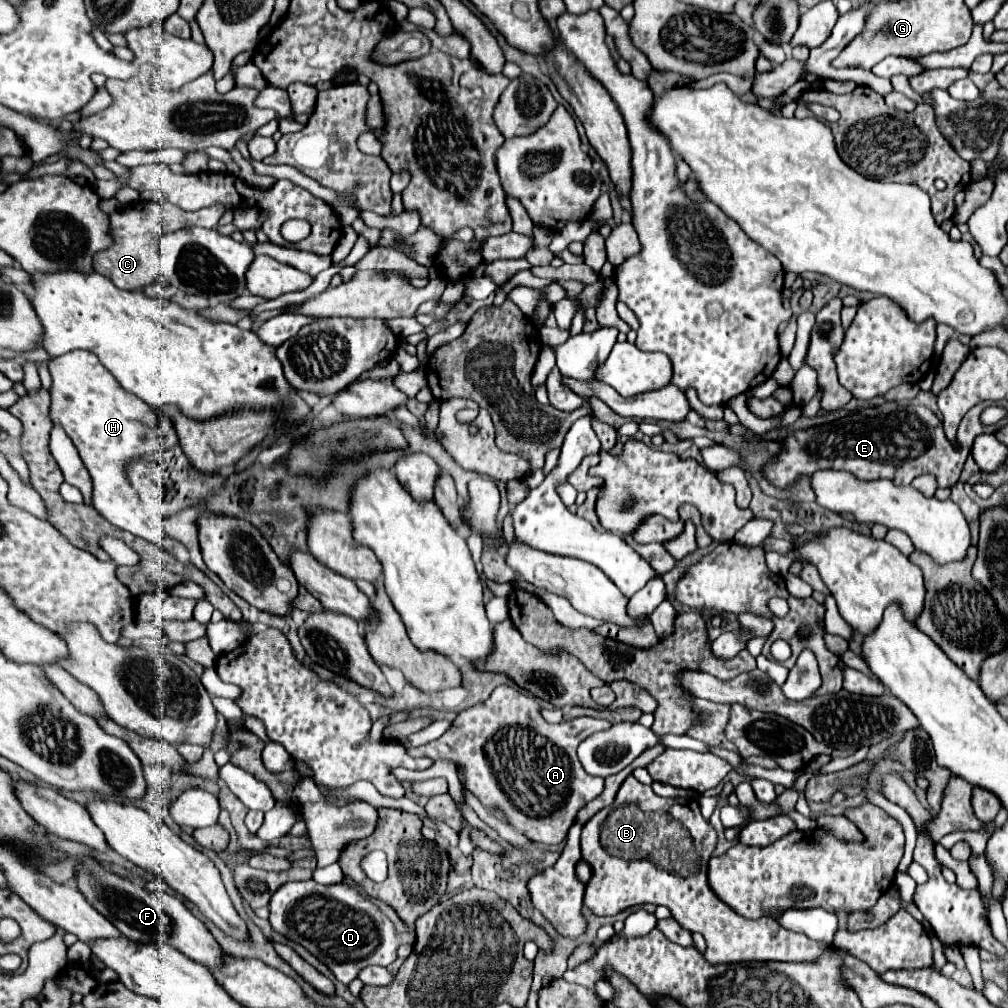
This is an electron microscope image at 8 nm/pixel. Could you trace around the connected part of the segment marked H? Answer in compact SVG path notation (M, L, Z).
M73 350L65 356L51 358L49 372L53 380L49 418L67 432L91 474L93 508L113 526L161 546L165 532L163 528L147 528L147 516L139 492L127 478L127 468L141 456L173 448L179 442L173 422L159 416L141 398L125 392L93 352Z

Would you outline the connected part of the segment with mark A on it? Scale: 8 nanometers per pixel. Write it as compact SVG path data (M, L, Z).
M499 686L487 702L459 712L441 738L407 752L453 762L457 772L463 774L465 788L483 806L495 810L501 820L533 842L561 844L577 812L603 792L603 780L589 776L581 768L577 746L591 734L609 728L611 722L601 718L575 718L571 722L549 724L541 716L537 698L523 694L519 688Z

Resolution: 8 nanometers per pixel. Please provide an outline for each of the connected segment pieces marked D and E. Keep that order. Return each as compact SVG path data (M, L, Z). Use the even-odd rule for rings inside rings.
M315 880L287 882L271 896L269 910L271 926L305 946L343 984L349 984L371 964L389 966L397 958L399 944L413 944L413 934L395 934L391 920L351 884L323 886Z
M883 402L877 408L861 408L859 412L851 412L845 418L839 418L835 422L827 422L821 426L813 426L813 428L805 428L805 430L797 430L797 432L789 432L787 436L783 436L781 440L781 452L771 458L769 462L765 462L763 466L763 476L777 488L787 490L789 486L793 486L799 478L803 476L813 476L819 470L847 470L853 476L857 476L859 480L879 480L879 478L887 478L891 480L895 486L909 486L917 476L923 474L933 474L937 478L939 488L951 488L961 474L961 468L965 464L965 458L971 450L973 438L979 434L993 434L997 424L983 424L981 422L981 412L987 408L987 402L977 404L975 408L971 408L967 414L977 414L977 416L967 416L963 418L963 424L957 432L957 446L947 440L947 436L943 434L941 422L937 420L937 416L925 408L925 406L911 406L911 404L897 404L897 402Z

